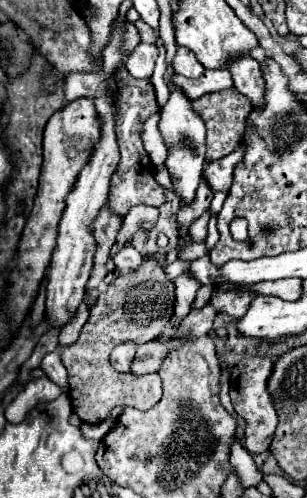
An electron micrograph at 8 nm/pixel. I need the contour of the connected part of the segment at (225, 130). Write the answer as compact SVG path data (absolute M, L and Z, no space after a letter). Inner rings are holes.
M228 88L214 94L204 94L192 102L192 110L204 120L206 126L206 160L220 160L236 150L244 134L244 118L252 110L252 102L244 98L236 88Z

